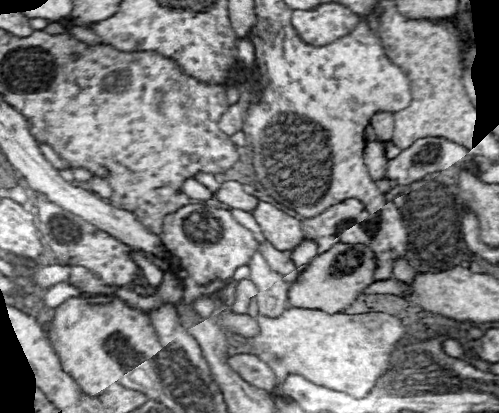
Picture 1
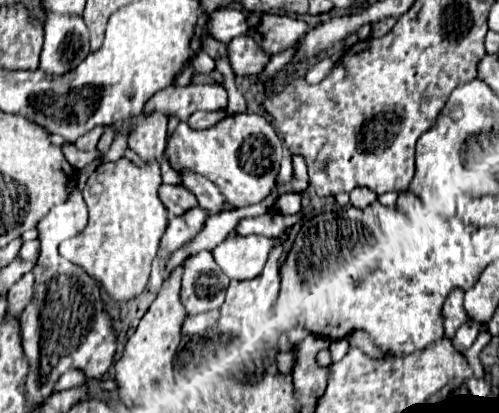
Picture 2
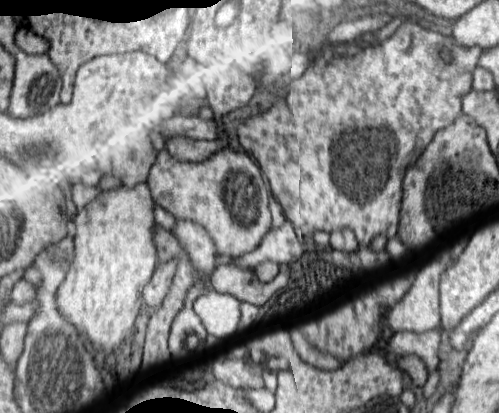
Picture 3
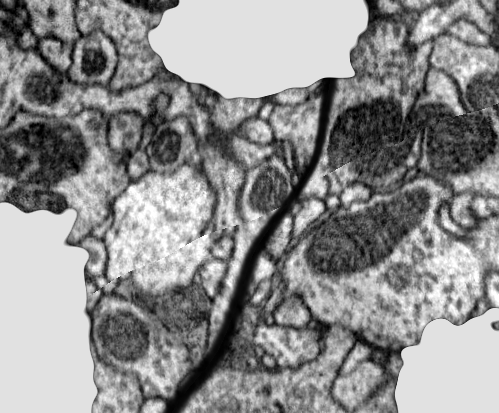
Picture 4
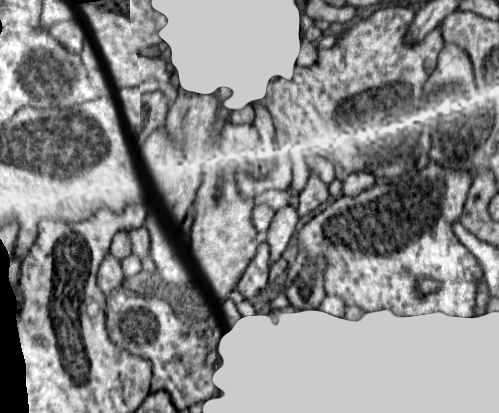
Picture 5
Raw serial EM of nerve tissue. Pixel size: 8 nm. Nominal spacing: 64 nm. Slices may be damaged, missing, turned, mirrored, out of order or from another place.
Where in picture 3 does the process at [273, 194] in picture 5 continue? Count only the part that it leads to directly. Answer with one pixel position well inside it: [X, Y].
[200, 248]

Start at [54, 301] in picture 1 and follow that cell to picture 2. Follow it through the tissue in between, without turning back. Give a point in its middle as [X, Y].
[225, 24]

